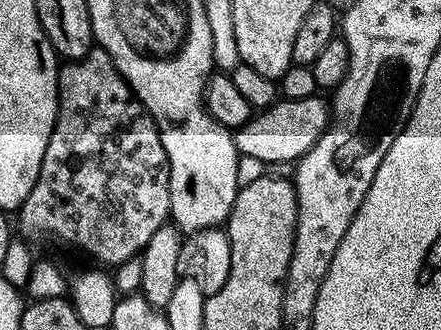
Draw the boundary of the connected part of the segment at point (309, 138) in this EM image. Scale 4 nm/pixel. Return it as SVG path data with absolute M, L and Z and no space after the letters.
M322 96L292 100L282 98L265 110L255 113L244 125L233 131L234 143L241 156L252 156L264 164L270 162L297 163L320 140L332 122L332 110Z

